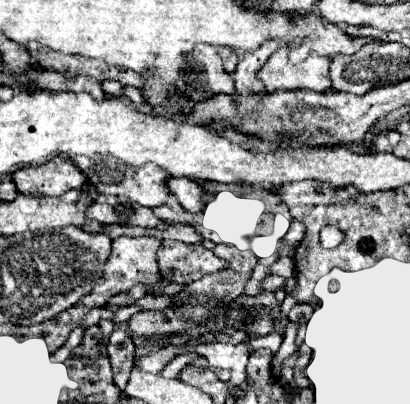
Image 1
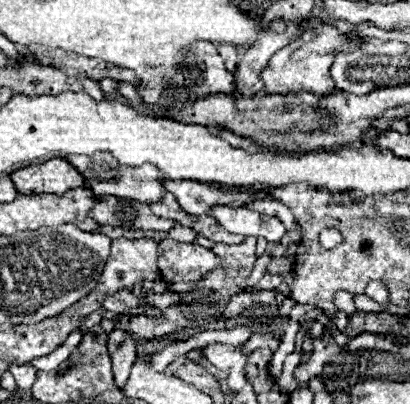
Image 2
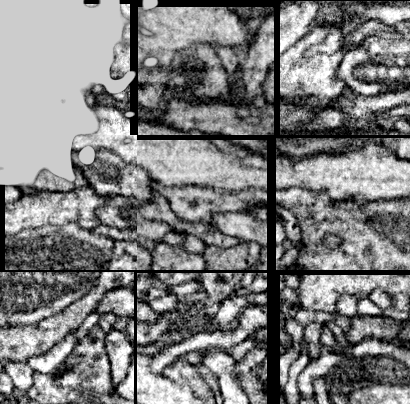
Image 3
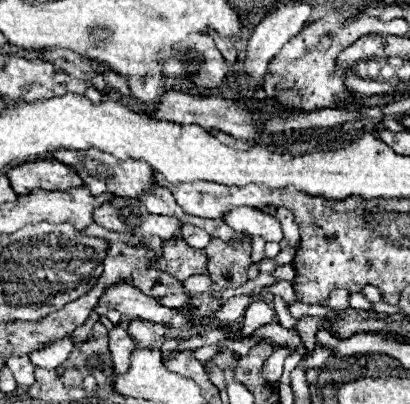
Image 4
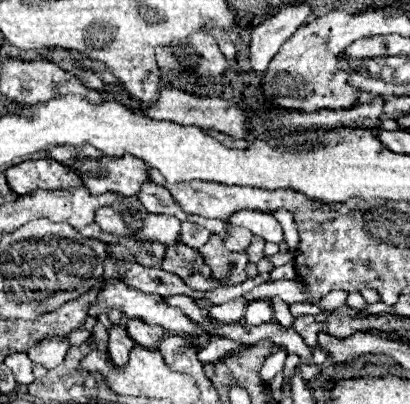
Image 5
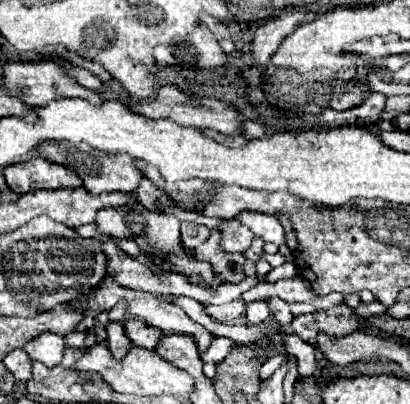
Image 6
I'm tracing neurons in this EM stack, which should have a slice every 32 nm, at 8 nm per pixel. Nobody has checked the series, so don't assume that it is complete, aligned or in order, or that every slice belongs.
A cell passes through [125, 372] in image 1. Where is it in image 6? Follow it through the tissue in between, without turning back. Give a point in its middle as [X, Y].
[119, 344]

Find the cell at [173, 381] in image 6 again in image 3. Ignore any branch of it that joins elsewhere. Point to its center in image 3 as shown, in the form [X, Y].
[158, 393]

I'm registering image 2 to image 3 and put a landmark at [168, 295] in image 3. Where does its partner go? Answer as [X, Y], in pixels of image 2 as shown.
[174, 292]

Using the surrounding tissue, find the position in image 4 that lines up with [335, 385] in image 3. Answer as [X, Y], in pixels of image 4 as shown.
[329, 380]

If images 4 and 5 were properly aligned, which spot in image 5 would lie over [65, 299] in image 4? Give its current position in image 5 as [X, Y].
[65, 299]

